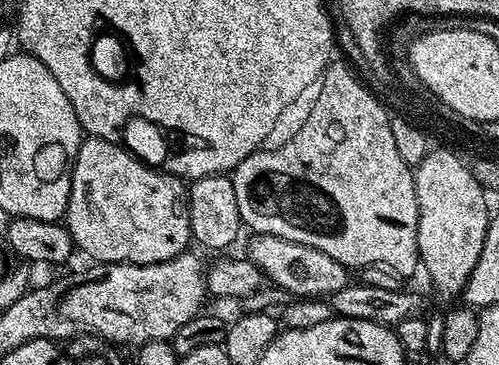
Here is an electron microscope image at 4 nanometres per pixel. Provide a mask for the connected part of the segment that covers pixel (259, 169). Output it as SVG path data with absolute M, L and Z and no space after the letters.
M329 63L324 70L324 75L319 81L318 89L320 93L316 96L316 101L312 104L312 109L308 112L308 117L304 120L304 125L289 138L285 144L280 144L277 148L261 147L242 162L233 168L230 175L234 186L234 198L238 198L238 214L245 225L248 224L256 234L270 234L278 238L286 238L290 242L298 242L302 246L314 246L314 250L322 250L322 254L330 254L338 262L342 262L349 270L359 270L368 268L372 264L378 264L381 268L389 268L405 278L411 278L416 270L421 267L418 248L418 198L416 197L416 177L413 169L406 162L402 162L402 157L398 155L398 149L394 147L394 134L390 134L390 112L383 108L381 97L368 88L364 80L359 75L355 76L349 65Z

